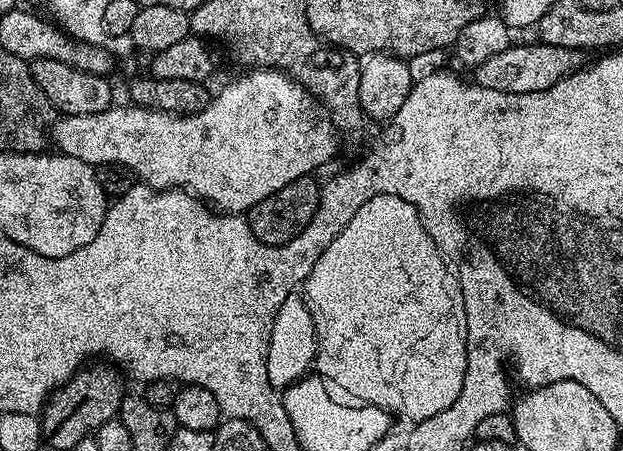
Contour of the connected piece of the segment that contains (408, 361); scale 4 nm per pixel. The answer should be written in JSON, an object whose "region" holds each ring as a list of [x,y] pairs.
{"region":[[[394,194],[371,196],[371,200],[367,200],[367,204],[363,204],[363,208],[355,212],[355,216],[351,216],[351,224],[347,224],[347,228],[343,228],[343,232],[335,236],[335,240],[316,261],[303,283],[303,295],[317,336],[317,353],[314,361],[316,373],[330,385],[333,383],[343,393],[350,394],[345,396],[367,406],[377,406],[380,410],[386,410],[391,416],[397,417],[398,414],[399,417],[406,418],[406,423],[409,424],[431,420],[431,416],[439,416],[439,412],[451,408],[451,404],[459,400],[467,372],[467,312],[463,292],[456,274],[453,273],[448,261],[442,258],[437,243],[426,229],[419,211],[410,202]]]}

